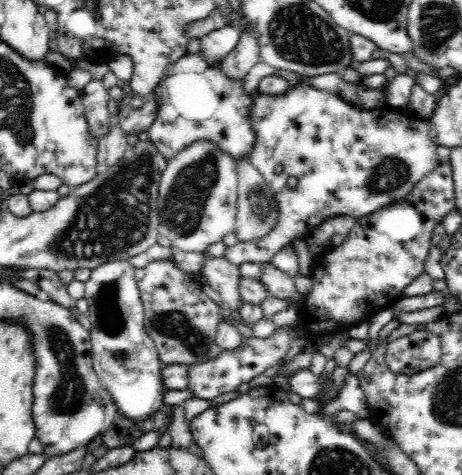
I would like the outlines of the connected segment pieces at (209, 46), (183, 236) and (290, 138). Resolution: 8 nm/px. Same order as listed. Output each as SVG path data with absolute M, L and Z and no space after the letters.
M230 23L213 30L201 38L200 55L208 61L224 60L225 56L240 42L240 29Z
M198 140L180 150L176 156L167 160L167 166L161 174L157 196L159 236L170 240L179 250L203 254L212 244L222 241L227 234L235 233L238 183L236 160L220 150L215 142Z
M303 84L291 85L282 95L270 96L260 93L258 98L254 98L252 110L250 110L250 119L252 119L252 129L254 129L254 133L256 133L256 144L254 144L254 148L252 148L252 152L250 152L250 161L254 167L262 173L262 176L266 179L266 183L270 186L270 190L272 190L274 203L276 203L276 207L278 207L278 222L276 222L276 226L272 228L272 231L268 235L262 237L261 240L252 243L240 241L235 246L226 248L224 258L236 266L240 266L240 264L245 264L246 262L260 264L269 262L280 250L290 246L293 238L302 237L306 239L314 232L315 228L318 228L320 224L324 222L324 220L344 215L350 215L358 219L361 216L372 214L372 212L378 211L379 208L387 207L403 199L413 190L416 183L419 183L439 164L438 159L436 159L438 144L432 140L428 121L416 118L411 113L398 111L386 104L378 106L375 111L368 111L362 106L352 104L336 94L326 92L325 90L316 90L311 86L304 86Z

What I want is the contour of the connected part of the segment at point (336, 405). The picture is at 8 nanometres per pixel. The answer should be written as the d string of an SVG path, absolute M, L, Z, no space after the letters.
M349 371L345 382L335 399L322 404L320 414L330 418L335 412L350 410L350 412L355 412L360 419L367 419L370 413L369 406L364 391L360 389L357 375Z

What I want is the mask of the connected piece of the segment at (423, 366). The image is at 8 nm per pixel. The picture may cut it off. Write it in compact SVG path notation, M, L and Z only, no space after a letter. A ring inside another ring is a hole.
M428 329L409 332L387 348L385 361L390 371L412 375L437 366L441 358L440 339Z

